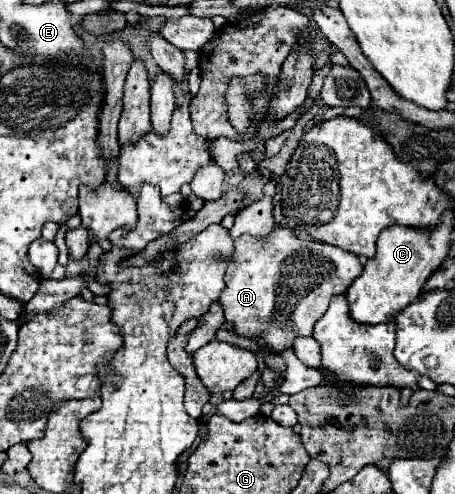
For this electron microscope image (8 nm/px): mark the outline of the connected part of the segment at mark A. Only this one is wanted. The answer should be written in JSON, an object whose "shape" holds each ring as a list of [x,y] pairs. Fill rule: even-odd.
{"shape":[[[277,227],[269,239],[253,239],[249,235],[241,235],[235,239],[233,263],[229,263],[225,273],[225,289],[219,297],[227,321],[233,323],[237,335],[241,337],[261,337],[275,351],[283,351],[293,345],[295,337],[309,337],[313,333],[313,325],[327,311],[329,299],[333,295],[345,293],[347,287],[357,279],[363,271],[363,265],[357,255],[341,251],[333,245],[311,243],[297,239],[291,229]]]}

